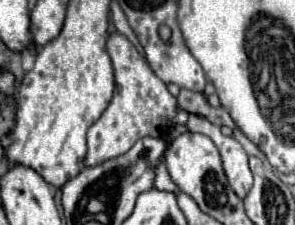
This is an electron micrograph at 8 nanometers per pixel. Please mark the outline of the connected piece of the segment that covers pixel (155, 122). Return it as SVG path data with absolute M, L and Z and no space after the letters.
M117 31L111 33L107 37L107 51L115 69L115 93L105 113L87 131L89 151L85 157L85 165L89 167L101 165L107 159L127 153L141 137L167 135L167 131L173 127L173 117L179 111L177 99L167 91L167 85L149 69L147 61L125 35Z

